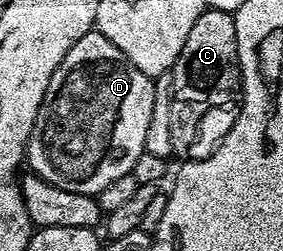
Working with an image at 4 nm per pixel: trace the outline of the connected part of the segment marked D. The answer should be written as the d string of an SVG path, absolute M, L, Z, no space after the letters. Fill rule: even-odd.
M95 28L89 30L74 44L71 52L63 56L59 68L55 68L51 76L51 84L47 84L43 104L29 137L28 169L47 180L47 184L55 184L55 188L76 194L99 195L107 184L119 180L119 176L132 174L135 160L145 153L151 112L155 112L154 79L139 72L139 68L135 68L135 64L107 40L107 36Z

